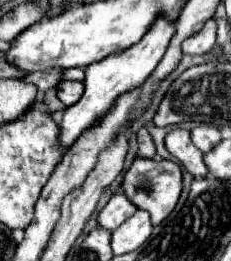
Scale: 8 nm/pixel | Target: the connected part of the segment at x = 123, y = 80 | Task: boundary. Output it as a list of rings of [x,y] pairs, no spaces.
[[[157,16],[157,20],[151,24],[151,28],[147,30],[147,34],[133,46],[129,46],[127,50],[119,52],[119,54],[111,54],[91,66],[85,68],[85,94],[81,96],[81,100],[73,106],[69,106],[63,114],[63,122],[61,122],[61,146],[67,150],[85,128],[91,128],[91,124],[103,116],[105,110],[111,108],[111,104],[115,102],[115,98],[135,86],[141,86],[151,72],[155,70],[155,66],[159,64],[159,60],[163,58],[163,52],[167,50],[167,44],[171,42],[173,34],[175,34],[175,26],[177,20],[165,20],[163,16]]]

